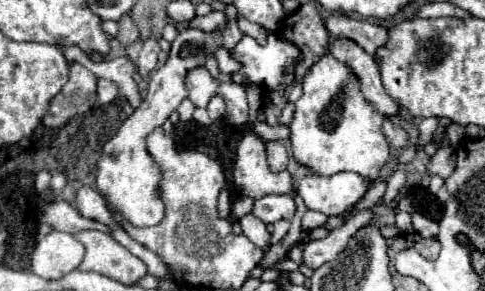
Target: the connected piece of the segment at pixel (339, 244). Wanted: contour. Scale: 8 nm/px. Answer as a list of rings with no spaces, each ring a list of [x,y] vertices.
[[[369,209],[365,211],[359,211],[357,215],[353,215],[353,219],[349,219],[343,227],[335,229],[335,231],[329,231],[329,235],[325,239],[319,239],[319,241],[309,241],[305,247],[303,247],[303,265],[311,267],[311,269],[317,269],[319,265],[331,261],[337,257],[339,251],[345,249],[349,237],[363,225],[371,223],[373,219],[373,213]]]

